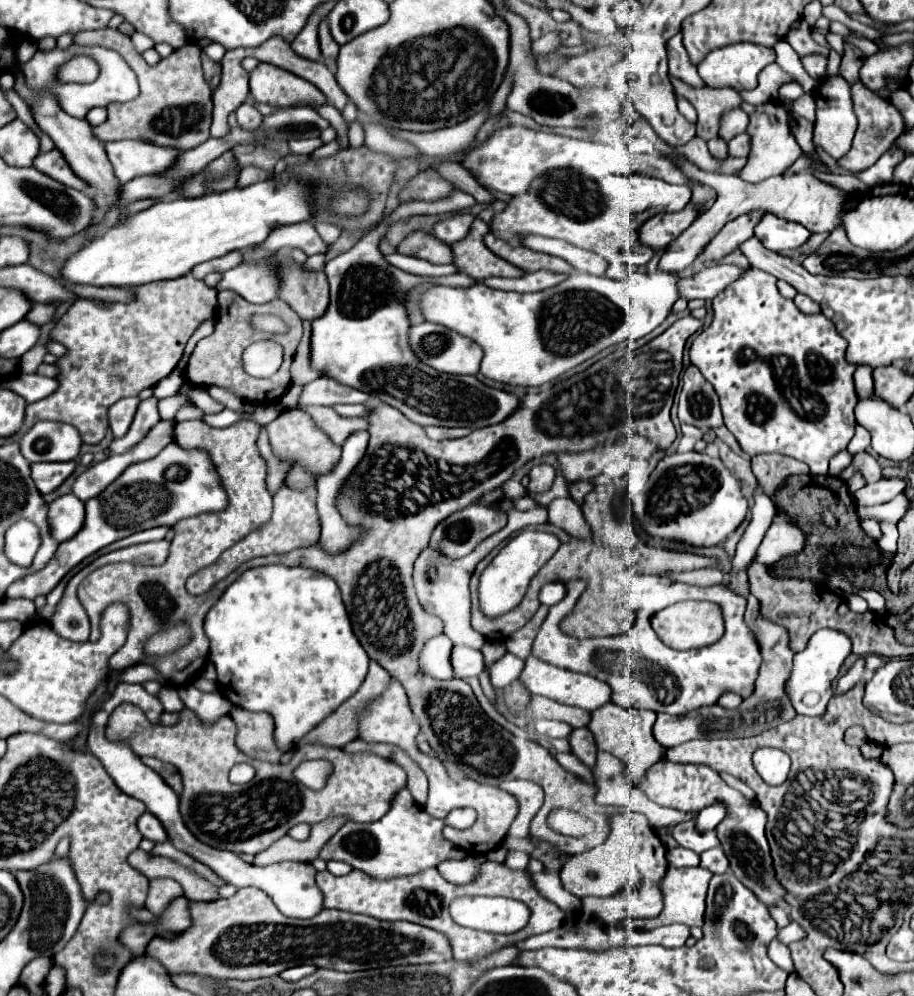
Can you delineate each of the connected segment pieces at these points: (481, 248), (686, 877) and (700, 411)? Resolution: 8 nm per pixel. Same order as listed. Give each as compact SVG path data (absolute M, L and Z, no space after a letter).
M475 220L471 224L469 236L463 240L455 242L453 248L453 264L457 266L459 272L475 278L477 282L489 278L489 276L505 276L505 278L515 278L523 276L525 272L519 272L513 264L507 264L499 256L495 256L485 244L483 236L489 232L489 224L483 220Z
M671 868L665 872L661 880L661 894L663 894L663 924L681 922L687 926L701 926L703 912L705 912L705 894L707 884L711 880L711 872L705 868Z
M689 366L683 372L683 390L679 396L679 420L699 428L703 434L707 430L723 426L719 396L695 366Z

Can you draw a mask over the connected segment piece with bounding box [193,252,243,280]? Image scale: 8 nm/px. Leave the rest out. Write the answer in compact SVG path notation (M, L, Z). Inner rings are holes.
M229 252L221 258L215 258L215 260L209 260L209 262L203 262L199 266L195 266L193 276L197 276L201 280L209 272L227 272L227 270L235 268L239 262L243 262L243 254L241 252Z

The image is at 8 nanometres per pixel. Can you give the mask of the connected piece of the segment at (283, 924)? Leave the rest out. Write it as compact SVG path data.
M243 888L231 898L215 900L215 902L189 902L191 926L177 934L173 940L155 936L149 946L147 954L157 956L171 974L197 974L197 976L211 976L211 978L225 978L225 980L257 980L275 976L287 968L299 964L313 964L317 968L329 970L367 970L367 968L383 968L383 966L401 966L401 964L429 964L429 962L443 962L451 960L451 948L443 934L423 928L413 922L383 922L363 914L351 914L341 910L321 910L311 920L297 920L283 916L271 898L265 892L255 888Z

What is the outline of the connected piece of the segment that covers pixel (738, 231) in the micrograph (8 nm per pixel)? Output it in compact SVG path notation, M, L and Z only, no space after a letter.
M755 210L727 222L721 228L721 232L707 244L707 248L703 248L703 252L697 256L695 266L703 266L707 262L719 262L721 258L737 250L745 240L753 236L753 228L761 216L763 216L763 210Z

